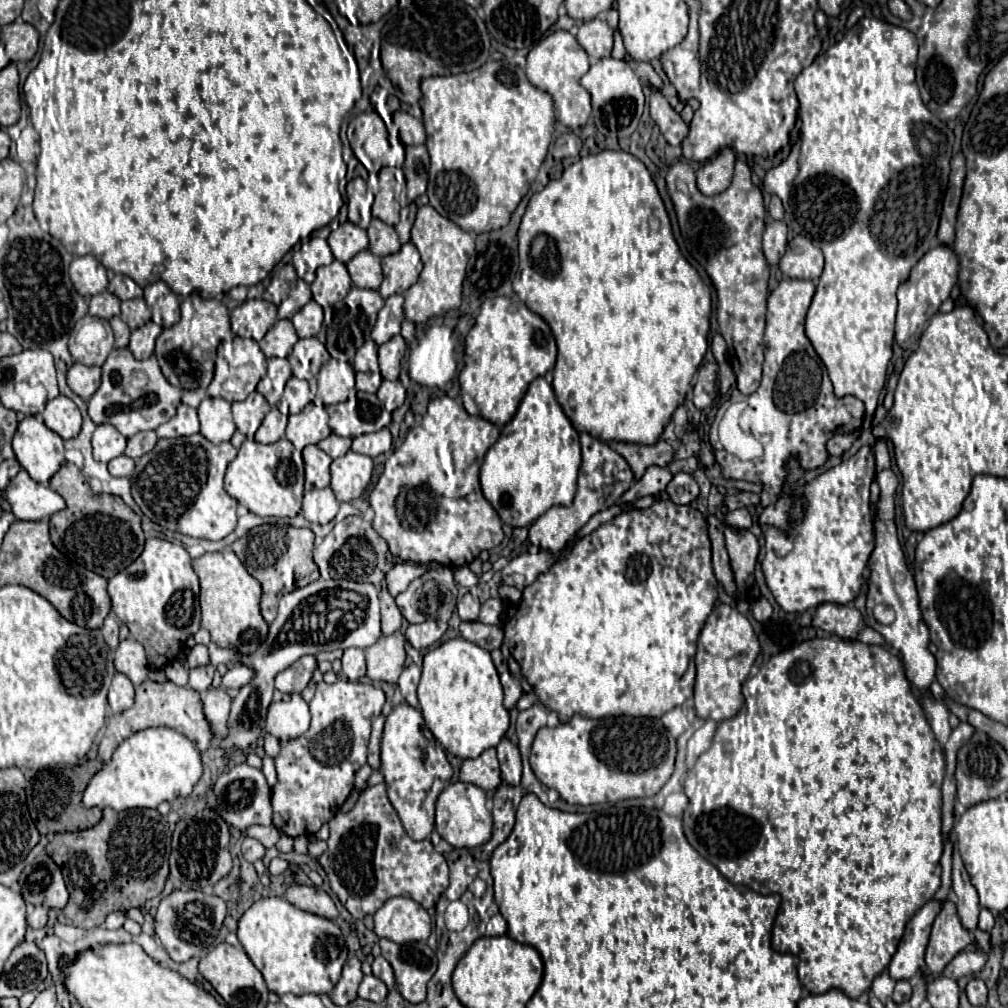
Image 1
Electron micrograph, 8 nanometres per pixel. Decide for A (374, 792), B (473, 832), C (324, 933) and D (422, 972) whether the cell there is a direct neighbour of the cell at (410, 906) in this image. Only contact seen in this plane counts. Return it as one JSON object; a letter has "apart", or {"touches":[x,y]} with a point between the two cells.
{"A":{"touches":[403,896]},"B":"apart","C":"apart","D":{"touches":[401,943]}}

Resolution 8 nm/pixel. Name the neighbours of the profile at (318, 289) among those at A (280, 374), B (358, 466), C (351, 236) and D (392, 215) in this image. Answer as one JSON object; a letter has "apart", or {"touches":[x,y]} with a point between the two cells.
{"A":"apart","B":"apart","C":{"touches":[340,261]},"D":"apart"}

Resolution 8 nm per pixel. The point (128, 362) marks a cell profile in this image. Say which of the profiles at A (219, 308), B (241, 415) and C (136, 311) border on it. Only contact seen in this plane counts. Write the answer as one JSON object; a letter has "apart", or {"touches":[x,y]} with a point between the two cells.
{"A":{"touches":[164,374]},"B":"apart","C":"apart"}

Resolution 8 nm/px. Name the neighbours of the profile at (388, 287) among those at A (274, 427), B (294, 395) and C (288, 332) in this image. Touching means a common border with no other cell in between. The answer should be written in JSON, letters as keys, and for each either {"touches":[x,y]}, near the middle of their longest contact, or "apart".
{"A":"apart","B":"apart","C":"apart"}

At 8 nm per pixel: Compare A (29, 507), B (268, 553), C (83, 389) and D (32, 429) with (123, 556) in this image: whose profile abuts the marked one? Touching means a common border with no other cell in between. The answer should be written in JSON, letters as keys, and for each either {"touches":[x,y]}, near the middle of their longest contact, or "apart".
{"A":{"touches":[60,497]},"B":"apart","C":"apart","D":{"touches":[56,472]}}

